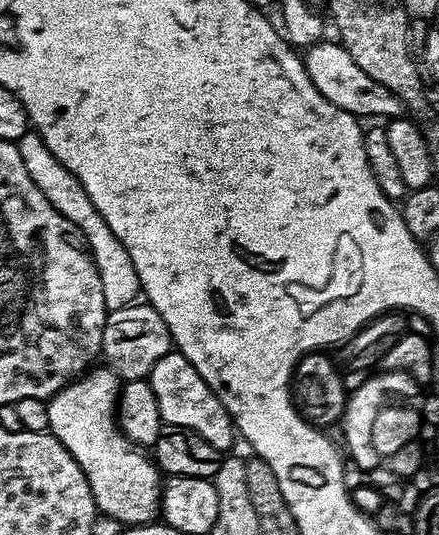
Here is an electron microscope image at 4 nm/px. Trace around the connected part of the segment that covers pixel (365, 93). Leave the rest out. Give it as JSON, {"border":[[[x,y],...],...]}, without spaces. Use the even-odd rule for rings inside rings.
{"border":[[[324,40],[315,43],[314,46],[308,46],[303,58],[303,67],[309,72],[309,80],[337,108],[345,112],[358,116],[360,119],[375,118],[371,120],[394,120],[404,113],[403,102],[385,84],[373,80],[362,68],[357,68],[357,60],[349,56],[349,52],[338,41]],[[383,118],[383,119],[379,119]]]}

